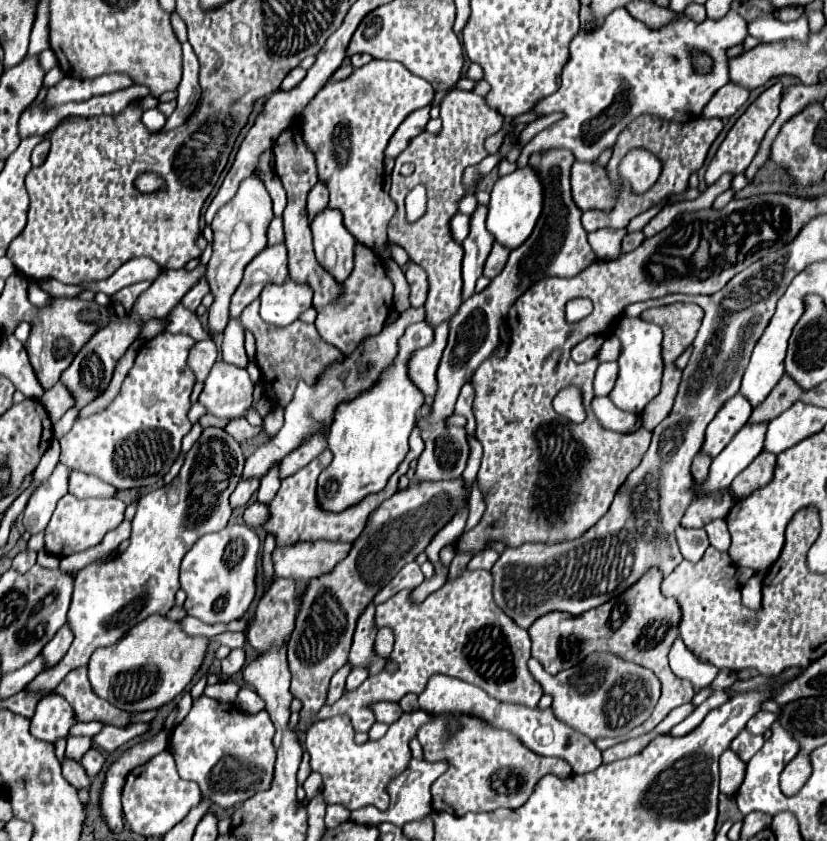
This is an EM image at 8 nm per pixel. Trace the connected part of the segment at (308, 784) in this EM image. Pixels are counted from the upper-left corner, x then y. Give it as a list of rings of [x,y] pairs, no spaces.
[[[312,772],[303,783],[303,788],[306,792],[306,799],[310,800],[314,798],[320,792],[321,787],[321,775],[319,773]]]

